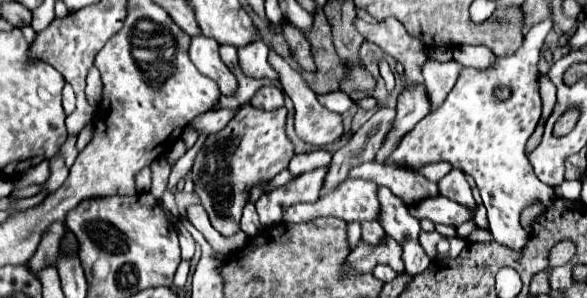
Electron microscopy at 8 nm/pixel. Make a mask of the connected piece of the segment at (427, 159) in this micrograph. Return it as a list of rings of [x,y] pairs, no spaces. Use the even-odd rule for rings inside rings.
[[[552,17],[542,21],[540,25],[532,27],[528,31],[522,47],[510,57],[500,57],[498,63],[494,67],[490,67],[486,73],[472,69],[472,67],[464,67],[456,85],[452,87],[448,97],[442,101],[442,105],[438,105],[432,113],[428,113],[402,139],[400,147],[386,159],[386,165],[390,165],[390,167],[406,167],[406,169],[414,169],[414,171],[422,169],[426,165],[432,165],[432,163],[446,161],[452,167],[460,167],[466,175],[476,177],[476,185],[480,189],[484,207],[488,209],[488,221],[490,221],[490,231],[492,231],[494,239],[500,245],[506,245],[508,249],[512,249],[516,253],[524,251],[528,237],[530,237],[520,225],[520,213],[534,203],[540,203],[546,209],[550,209],[556,201],[554,187],[544,185],[534,175],[534,169],[524,153],[526,141],[534,133],[538,119],[542,115],[542,99],[540,99],[540,91],[538,91],[538,67],[536,65],[540,59],[540,49],[542,49],[544,37],[548,35],[550,29],[552,29]],[[496,89],[510,89],[510,97],[506,101],[496,101],[496,95],[494,95]]]

